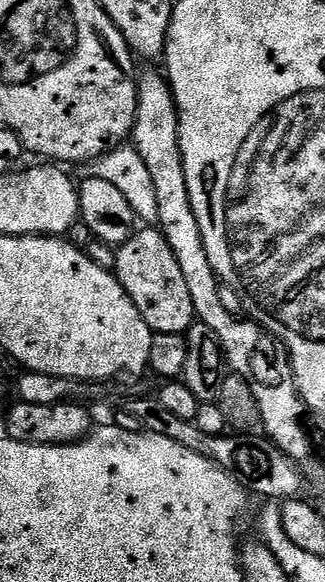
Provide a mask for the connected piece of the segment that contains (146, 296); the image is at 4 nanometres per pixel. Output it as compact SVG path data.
M143 227L117 245L112 271L124 286L128 298L132 298L136 310L140 310L144 322L148 322L151 332L184 334L196 322L192 294L188 294L180 262L176 262L172 246L168 246L157 227Z

